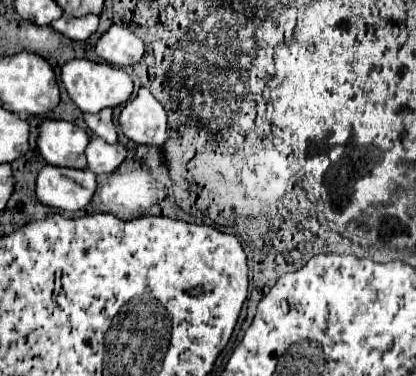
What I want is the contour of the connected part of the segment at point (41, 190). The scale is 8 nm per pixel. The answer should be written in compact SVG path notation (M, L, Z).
M46 165L36 179L36 197L46 207L56 207L58 211L80 211L84 209L96 191L96 175L92 171L80 171L80 169L66 169L66 167L52 167Z

